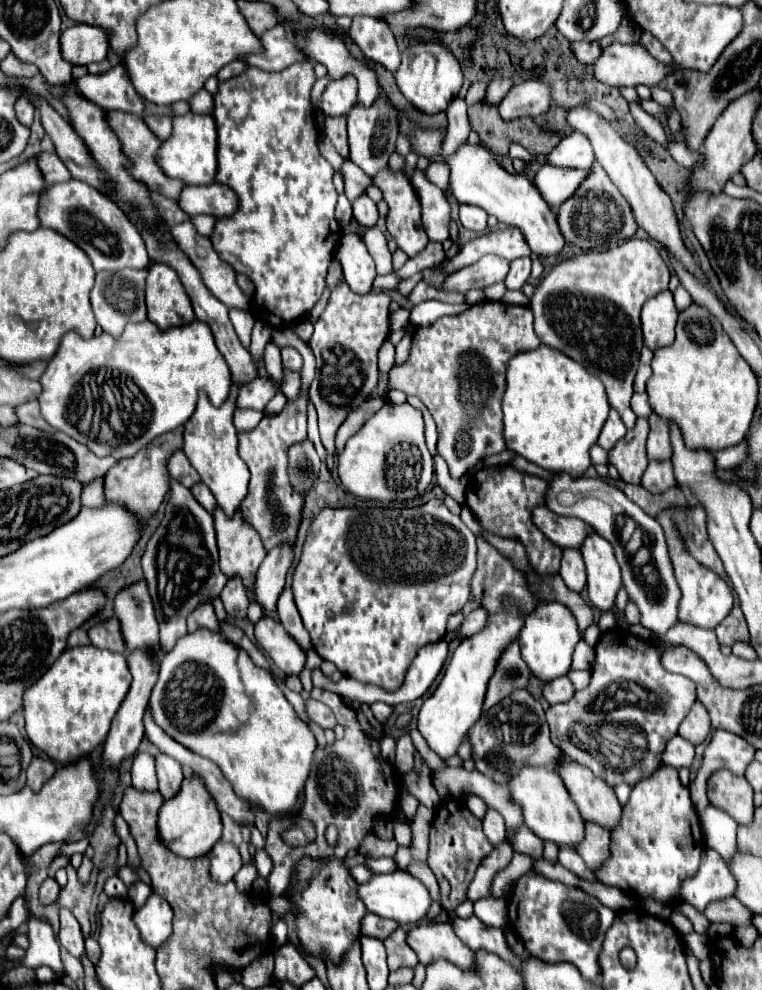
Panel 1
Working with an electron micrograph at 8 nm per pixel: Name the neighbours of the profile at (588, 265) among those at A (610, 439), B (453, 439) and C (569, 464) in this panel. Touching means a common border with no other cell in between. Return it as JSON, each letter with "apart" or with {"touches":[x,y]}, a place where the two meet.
{"A":{"touches":[620,417]},"B":{"touches":[533,326]},"C":{"touches":[583,367]}}

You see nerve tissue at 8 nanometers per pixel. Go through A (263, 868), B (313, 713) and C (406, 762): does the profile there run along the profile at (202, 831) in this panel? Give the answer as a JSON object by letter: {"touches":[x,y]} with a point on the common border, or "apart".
{"A":"apart","B":"apart","C":"apart"}

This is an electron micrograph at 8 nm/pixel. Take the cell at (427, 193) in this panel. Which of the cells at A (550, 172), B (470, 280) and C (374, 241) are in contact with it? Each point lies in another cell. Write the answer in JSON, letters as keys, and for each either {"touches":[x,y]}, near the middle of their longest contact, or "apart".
{"A":"apart","B":"apart","C":"apart"}

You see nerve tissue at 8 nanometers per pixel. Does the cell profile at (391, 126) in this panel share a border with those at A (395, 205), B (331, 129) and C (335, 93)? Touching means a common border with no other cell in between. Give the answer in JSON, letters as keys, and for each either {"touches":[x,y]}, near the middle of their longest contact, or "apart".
{"A":{"touches":[379,171]},"B":{"touches":[347,138]},"C":{"touches":[351,110]}}

